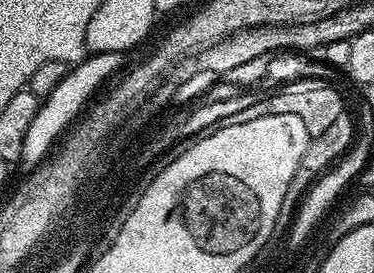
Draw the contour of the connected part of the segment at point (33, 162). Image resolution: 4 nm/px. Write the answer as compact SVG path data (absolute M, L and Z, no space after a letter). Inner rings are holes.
M101 53L82 59L70 69L68 76L63 78L54 92L51 92L51 96L42 101L39 112L36 113L27 130L19 163L22 173L26 174L36 170L43 163L52 151L54 144L83 112L81 110L89 98L113 72L124 66L125 60L127 60L126 53Z

